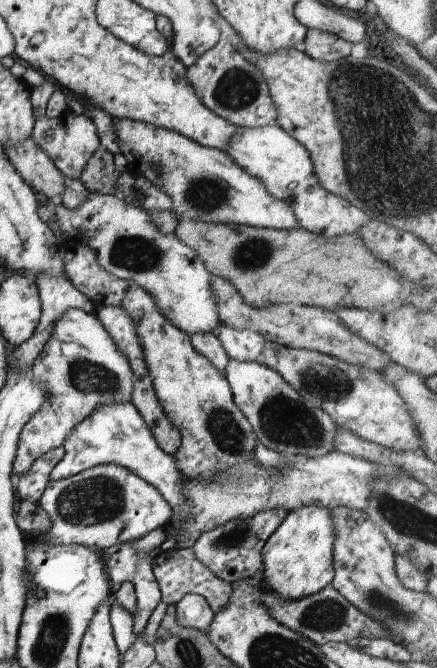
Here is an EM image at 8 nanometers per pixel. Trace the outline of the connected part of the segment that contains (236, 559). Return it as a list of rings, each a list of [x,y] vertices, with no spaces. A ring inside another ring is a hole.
[[[274,508],[259,512],[250,518],[231,520],[197,538],[192,546],[193,551],[197,559],[224,582],[233,584],[240,579],[258,579],[263,572],[262,548],[282,521],[286,520],[288,513],[284,509]]]

